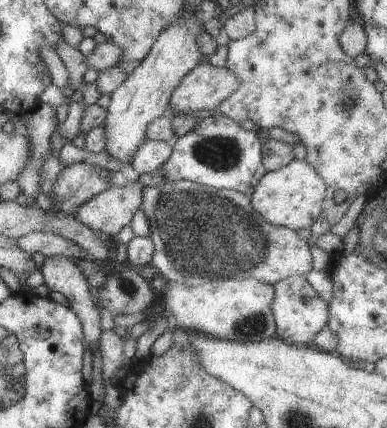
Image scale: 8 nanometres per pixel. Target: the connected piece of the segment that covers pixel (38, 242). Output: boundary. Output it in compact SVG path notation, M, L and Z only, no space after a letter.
M31 232L16 241L18 248L32 257L36 253L41 253L46 258L57 254L72 260L77 260L78 257L88 258L85 250L54 233Z

